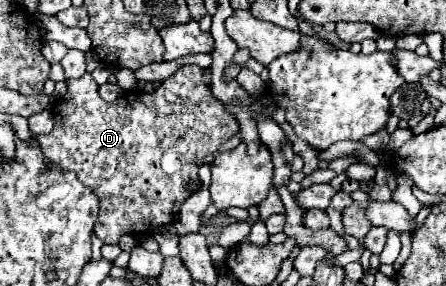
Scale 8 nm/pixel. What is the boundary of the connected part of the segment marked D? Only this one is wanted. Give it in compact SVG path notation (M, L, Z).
M182 65L174 75L170 75L166 81L162 81L162 85L160 85L158 89L154 89L152 93L144 93L144 91L138 91L138 93L122 93L114 103L106 103L106 101L98 95L98 83L92 79L90 73L86 73L86 75L80 77L80 79L70 79L70 81L68 81L68 93L66 93L60 101L56 101L56 107L54 107L52 115L54 115L54 131L52 131L50 135L38 135L36 139L38 139L38 143L40 143L42 151L44 151L44 155L46 155L50 161L54 161L54 163L56 163L60 169L64 169L64 171L74 171L74 173L78 175L78 179L80 179L84 185L92 187L92 189L96 191L96 195L100 197L100 213L98 213L96 225L94 225L94 233L96 233L96 237L100 237L104 243L118 243L118 239L120 239L122 235L130 233L130 231L132 231L132 233L144 233L144 235L146 235L146 233L152 233L154 229L162 227L162 225L168 225L170 219L174 221L174 219L178 217L178 211L180 211L184 199L190 195L190 193L186 191L186 183L188 183L188 181L198 181L198 167L202 165L202 159L204 159L208 153L218 151L218 147L220 147L224 141L228 141L232 135L238 133L238 123L234 121L232 115L228 115L228 113L224 111L222 103L216 101L216 97L210 95L208 87L206 87L204 81L202 81L202 67L198 67L198 65Z

